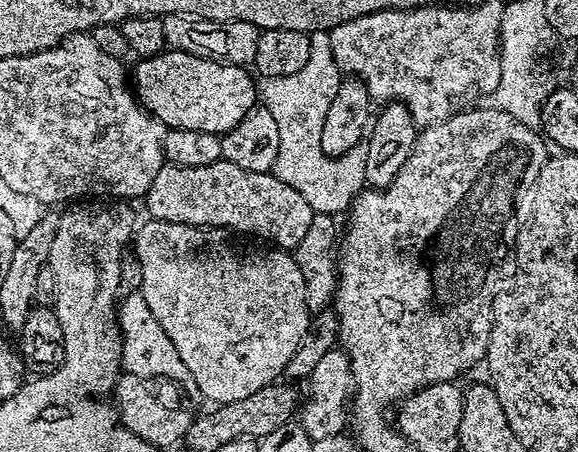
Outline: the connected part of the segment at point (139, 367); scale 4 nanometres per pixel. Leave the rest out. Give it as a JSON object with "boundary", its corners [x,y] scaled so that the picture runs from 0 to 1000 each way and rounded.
{"boundary":[[[242,644],[209,657],[202,712],[209,717],[209,803],[216,825],[225,825],[246,838],[258,834],[287,834],[299,852],[308,852],[327,878],[348,878],[337,838],[330,838],[330,821],[310,794],[310,777],[303,777],[303,759],[289,750],[289,732],[275,723],[275,706],[261,697],[261,679],[247,662]]]}

